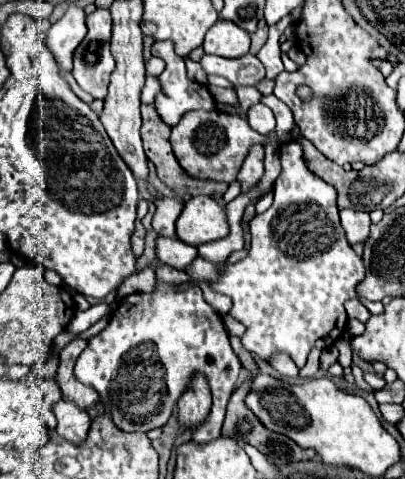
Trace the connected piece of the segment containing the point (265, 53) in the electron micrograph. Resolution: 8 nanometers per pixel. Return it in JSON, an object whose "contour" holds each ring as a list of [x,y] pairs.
{"contour":[[[283,17],[281,21],[277,21],[277,25],[269,27],[269,39],[267,43],[261,47],[261,51],[257,53],[259,61],[263,63],[267,77],[275,79],[281,71],[283,71],[283,63],[281,63],[281,49],[279,49],[279,37],[285,31],[285,27],[291,25],[291,17]]]}

